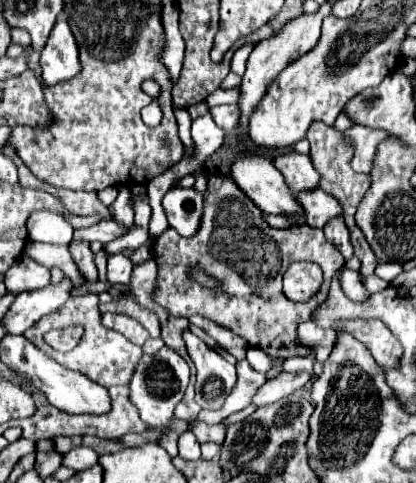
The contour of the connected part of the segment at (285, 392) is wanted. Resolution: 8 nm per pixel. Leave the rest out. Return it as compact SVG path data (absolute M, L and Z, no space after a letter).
M280 373L276 379L272 381L266 381L258 391L256 395L252 397L252 405L258 409L258 407L266 407L266 405L272 405L284 397L288 397L290 393L294 393L296 389L304 387L306 383L310 381L310 375L308 373Z

